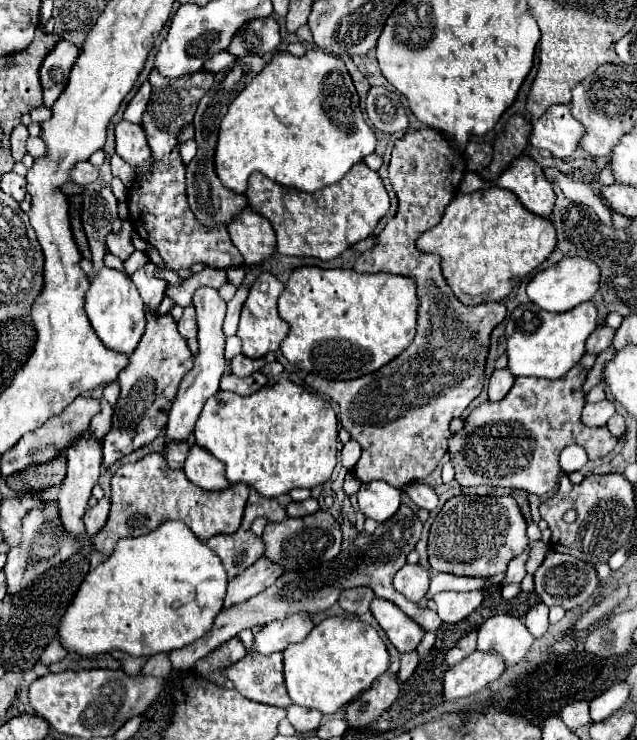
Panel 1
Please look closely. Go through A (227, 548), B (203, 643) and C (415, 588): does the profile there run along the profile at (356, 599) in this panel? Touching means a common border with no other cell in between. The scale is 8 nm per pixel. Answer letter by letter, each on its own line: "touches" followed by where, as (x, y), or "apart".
A: apart
B: touches (355, 587)
C: apart

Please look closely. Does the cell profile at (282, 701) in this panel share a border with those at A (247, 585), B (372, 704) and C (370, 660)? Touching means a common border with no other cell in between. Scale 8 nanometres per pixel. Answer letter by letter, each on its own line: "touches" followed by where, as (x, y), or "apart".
A: apart
B: apart
C: touches (284, 678)

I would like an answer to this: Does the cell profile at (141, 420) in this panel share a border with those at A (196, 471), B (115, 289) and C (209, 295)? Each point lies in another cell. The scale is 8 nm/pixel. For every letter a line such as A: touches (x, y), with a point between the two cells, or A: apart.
A: apart
B: touches (142, 335)
C: touches (176, 394)

